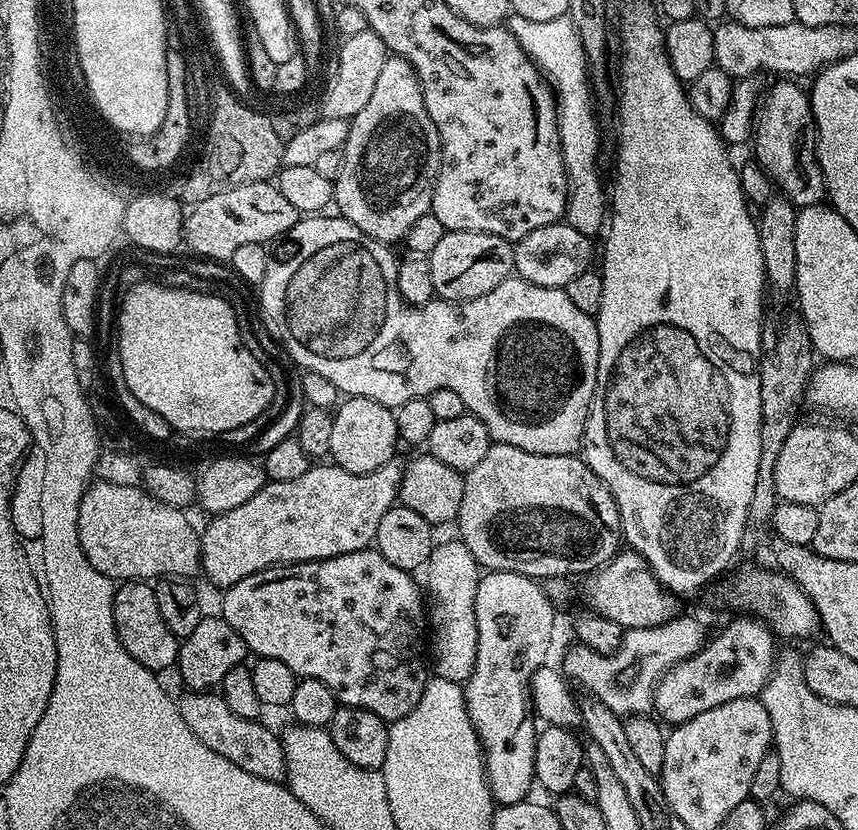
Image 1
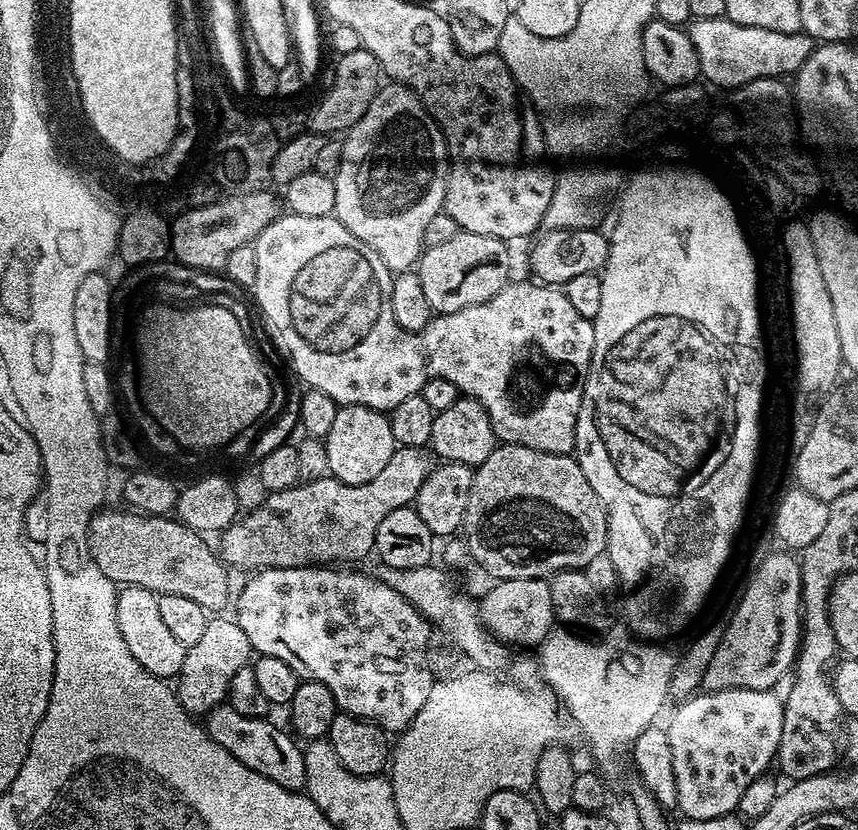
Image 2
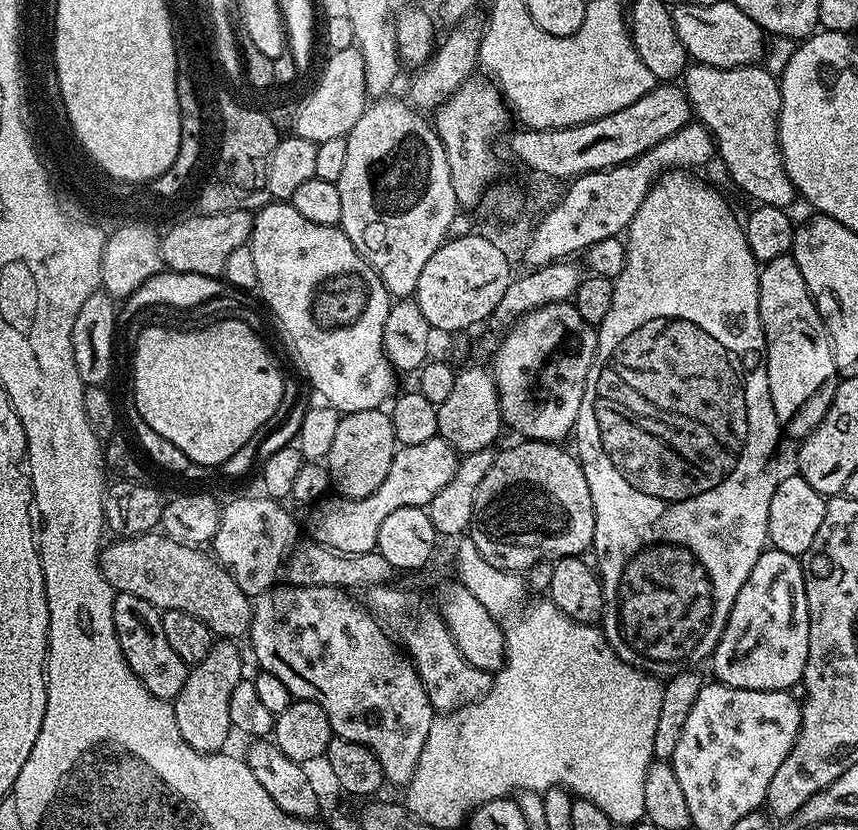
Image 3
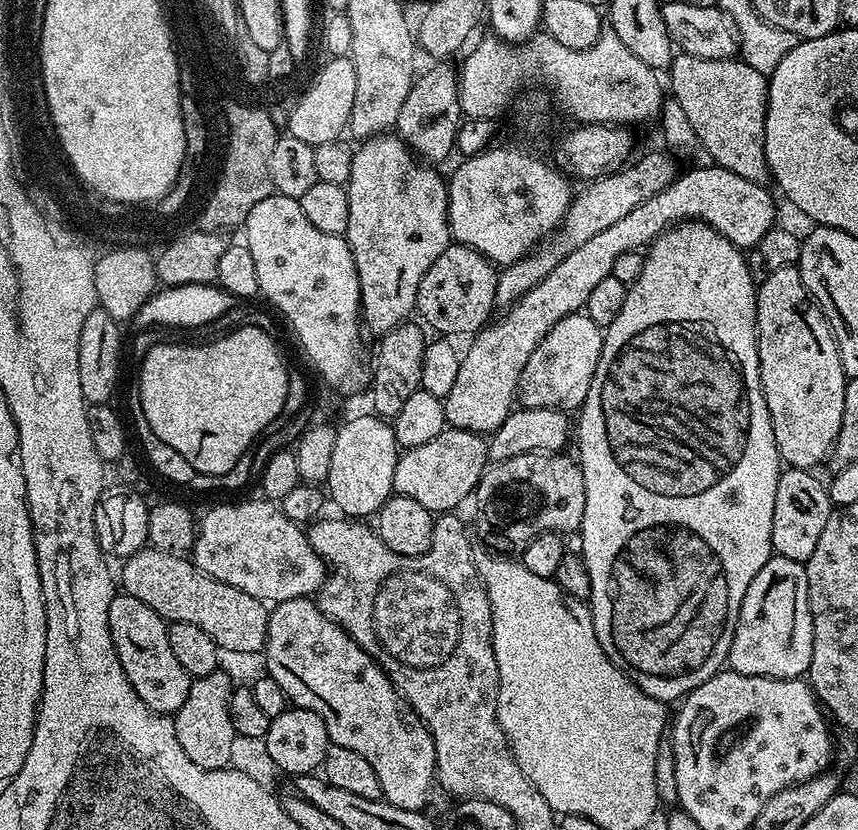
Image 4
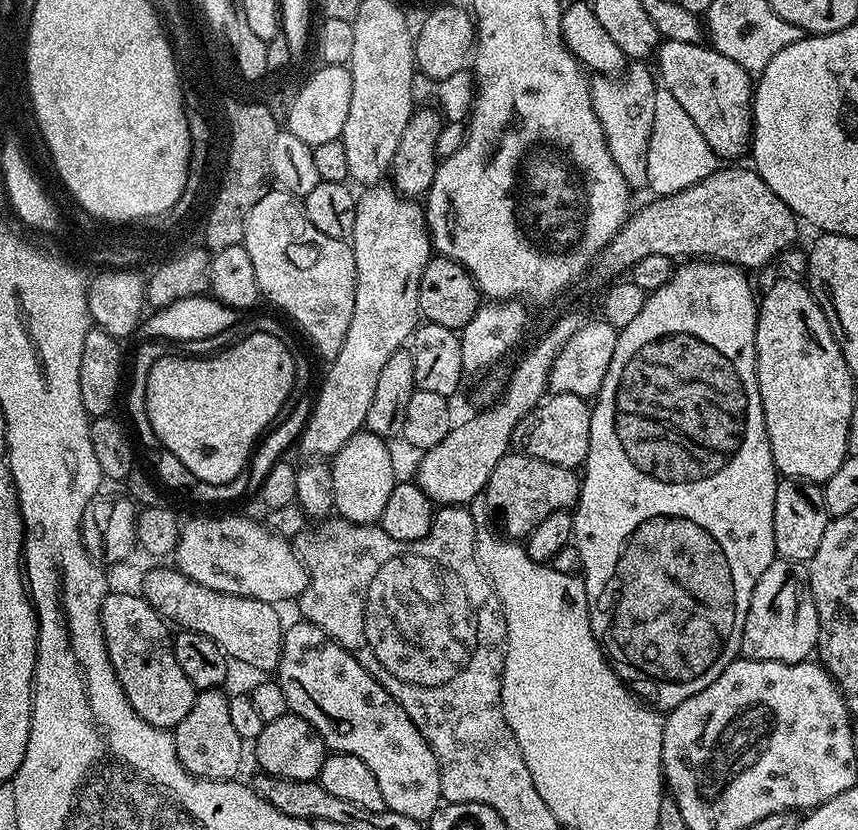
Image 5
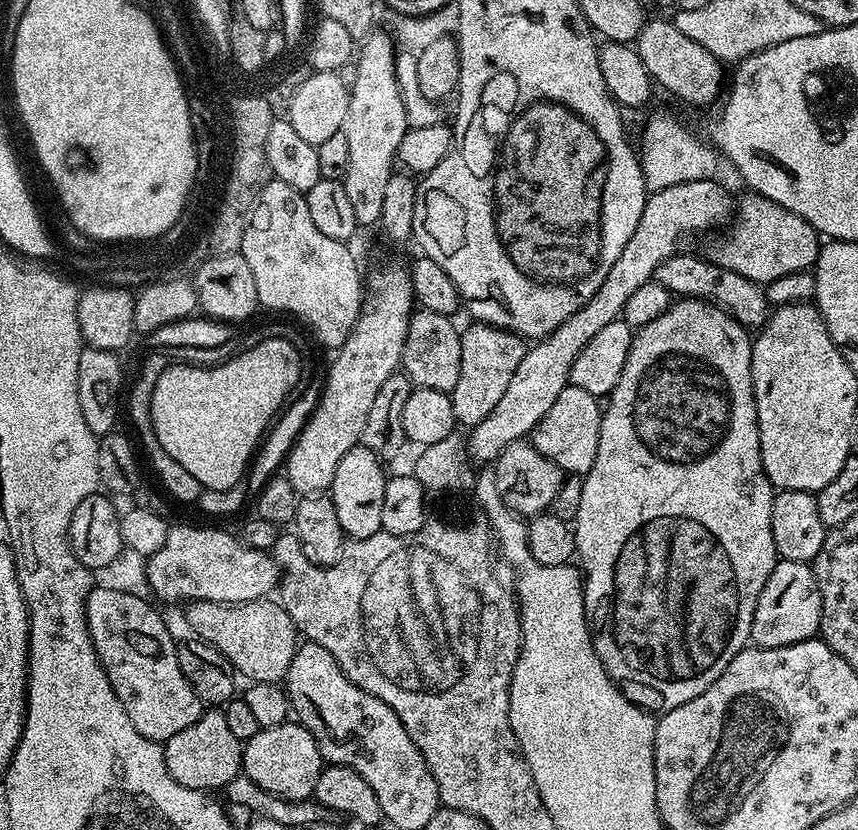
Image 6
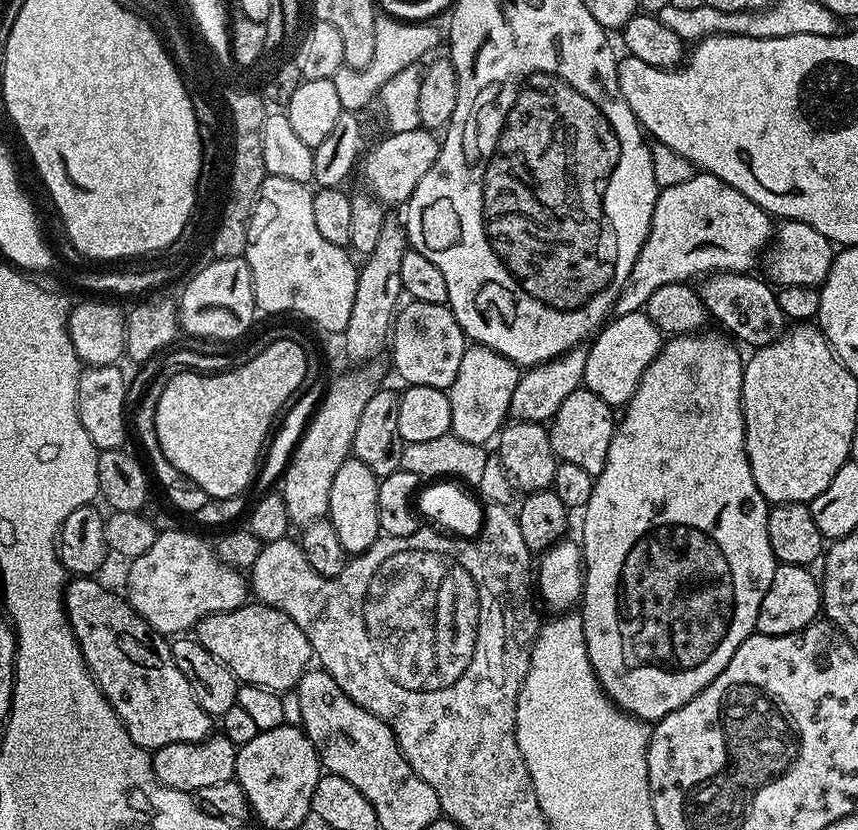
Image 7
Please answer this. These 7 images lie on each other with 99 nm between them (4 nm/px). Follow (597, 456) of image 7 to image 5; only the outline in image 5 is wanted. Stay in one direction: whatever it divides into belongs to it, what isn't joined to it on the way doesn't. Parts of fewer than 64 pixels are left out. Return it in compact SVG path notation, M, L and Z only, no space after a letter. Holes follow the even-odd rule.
M569 392L549 395L514 426L512 448L542 462L554 462L554 466L579 469L588 453L591 413L589 401L585 397Z

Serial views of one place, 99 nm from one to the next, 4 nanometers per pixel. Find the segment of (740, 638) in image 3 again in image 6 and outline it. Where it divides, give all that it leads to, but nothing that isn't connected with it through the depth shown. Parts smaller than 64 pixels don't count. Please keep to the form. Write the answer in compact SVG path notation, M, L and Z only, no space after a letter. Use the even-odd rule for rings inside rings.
M777 559L774 570L770 570L770 578L766 578L766 586L762 586L762 594L758 594L758 602L754 606L751 643L757 648L777 648L811 640L819 633L821 614L822 598L811 563Z

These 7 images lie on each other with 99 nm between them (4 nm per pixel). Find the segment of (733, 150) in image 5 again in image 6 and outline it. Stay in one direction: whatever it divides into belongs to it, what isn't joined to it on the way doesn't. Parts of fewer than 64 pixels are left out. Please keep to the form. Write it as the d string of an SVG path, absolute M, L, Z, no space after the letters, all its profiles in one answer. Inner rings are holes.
M649 19L645 22L634 41L634 47L648 75L670 95L677 96L688 104L715 105L721 99L722 89L726 84L725 65L710 50L706 50L705 46L686 38L671 19Z

